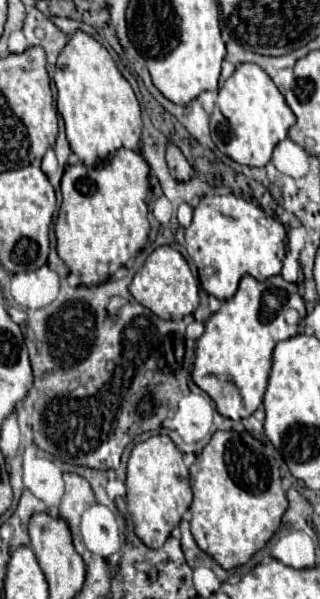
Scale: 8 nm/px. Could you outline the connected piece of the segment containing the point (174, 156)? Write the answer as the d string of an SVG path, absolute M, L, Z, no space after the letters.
M173 143L167 145L167 165L169 165L171 175L179 181L187 181L193 175L193 167L189 165L189 161L181 153L181 149Z

